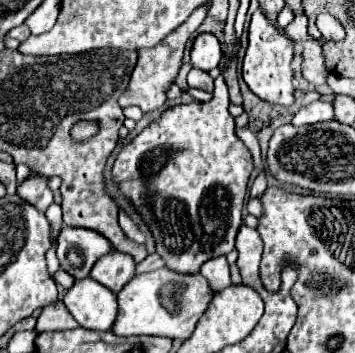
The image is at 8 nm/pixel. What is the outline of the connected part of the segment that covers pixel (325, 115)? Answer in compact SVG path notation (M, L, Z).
M314 101L304 105L292 119L292 125L312 125L318 121L328 121L334 119L334 111L332 111L332 103L324 103L324 101Z

